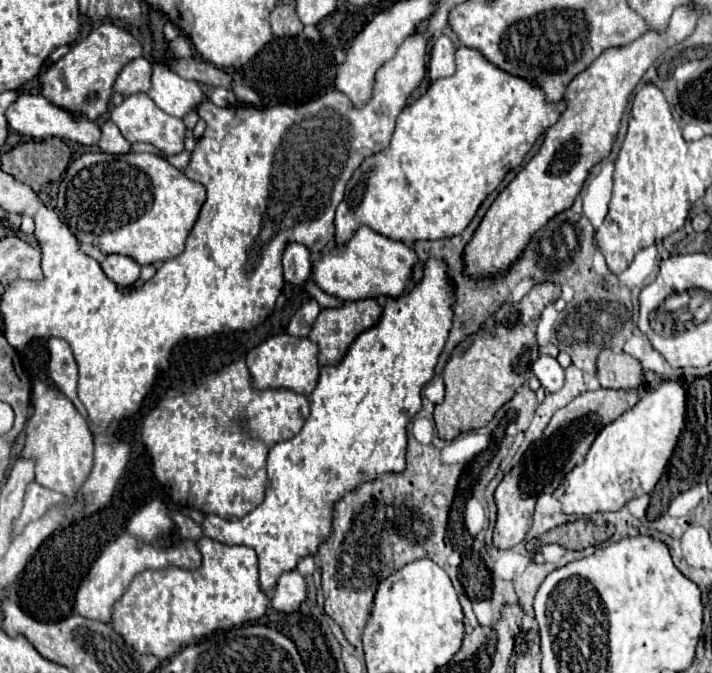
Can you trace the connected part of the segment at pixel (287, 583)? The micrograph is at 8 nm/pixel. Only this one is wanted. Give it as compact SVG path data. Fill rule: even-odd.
M296 569L282 573L272 591L272 607L290 613L296 611L304 599L306 599L304 577Z

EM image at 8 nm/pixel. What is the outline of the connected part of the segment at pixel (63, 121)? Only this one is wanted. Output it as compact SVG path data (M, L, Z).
M20 95L6 111L6 121L8 127L24 137L32 137L32 139L46 139L46 137L62 137L62 139L70 139L82 145L94 145L98 143L100 137L100 127L94 121L88 119L76 119L72 117L68 111L48 103L44 97L40 95Z

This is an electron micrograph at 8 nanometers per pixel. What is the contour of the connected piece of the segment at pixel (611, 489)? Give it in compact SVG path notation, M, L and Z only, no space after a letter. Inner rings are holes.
M662 381L656 389L650 389L630 411L608 423L598 433L584 463L564 475L554 491L562 513L592 515L596 511L618 511L632 497L650 493L672 457L685 417L686 393L680 383Z

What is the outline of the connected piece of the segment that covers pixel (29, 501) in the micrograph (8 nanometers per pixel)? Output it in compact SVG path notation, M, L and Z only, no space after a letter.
M30 483L28 489L26 489L22 513L12 523L12 535L16 537L16 533L20 533L20 529L24 529L24 525L28 525L28 521L34 521L36 517L44 517L44 513L54 503L60 503L60 501L64 501L64 495L62 493L56 493L52 489L46 489L40 483Z

